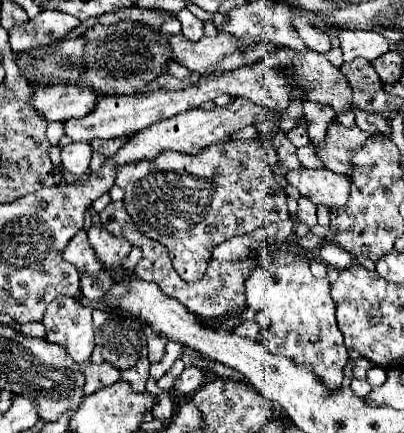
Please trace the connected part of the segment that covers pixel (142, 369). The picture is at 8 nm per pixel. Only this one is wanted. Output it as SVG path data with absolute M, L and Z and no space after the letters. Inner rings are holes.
M142 357L134 367L126 369L126 371L120 371L122 379L130 383L130 387L136 391L136 393L144 393L144 385L146 385L146 379L148 379L148 369L150 369L150 361L146 357Z

